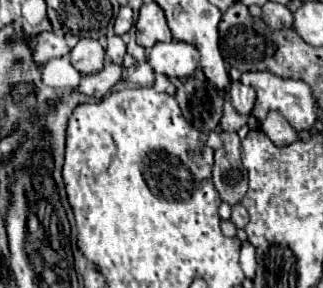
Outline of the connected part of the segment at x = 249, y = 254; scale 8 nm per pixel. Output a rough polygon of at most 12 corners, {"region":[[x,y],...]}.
{"region":[[251,242],[241,246],[243,272],[255,272],[255,248]]}

